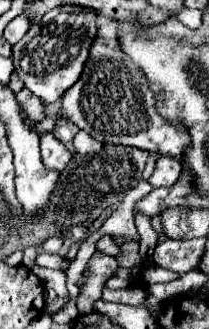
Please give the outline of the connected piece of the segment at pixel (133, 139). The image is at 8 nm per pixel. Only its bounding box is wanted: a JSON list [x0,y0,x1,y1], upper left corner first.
[36,17,190,161]

